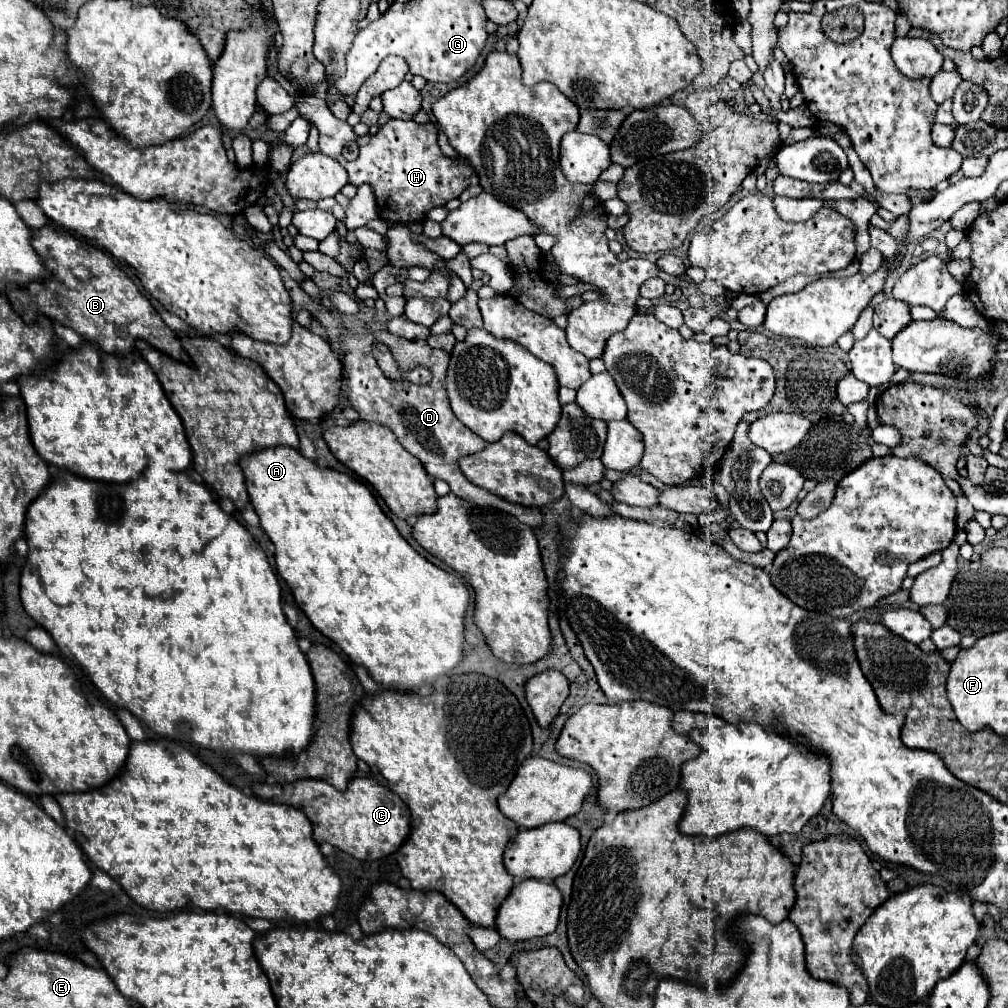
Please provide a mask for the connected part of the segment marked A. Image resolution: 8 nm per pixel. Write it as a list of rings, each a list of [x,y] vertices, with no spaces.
[[[278,445],[278,447],[268,447],[268,449],[254,451],[254,453],[246,453],[240,459],[240,467],[242,467],[244,479],[246,479],[250,503],[254,507],[256,515],[262,519],[262,529],[266,531],[270,541],[276,545],[274,557],[276,557],[276,569],[278,569],[280,577],[290,585],[298,607],[306,613],[306,617],[312,621],[312,625],[318,631],[322,631],[326,637],[330,637],[350,657],[352,663],[364,665],[368,669],[368,673],[372,675],[372,679],[376,683],[380,683],[382,687],[394,687],[400,691],[416,691],[424,685],[432,685],[438,677],[450,673],[460,663],[462,643],[464,643],[464,613],[466,613],[466,607],[470,601],[470,593],[468,593],[466,585],[454,573],[448,573],[448,571],[432,565],[430,561],[426,561],[420,553],[416,553],[408,545],[408,541],[398,533],[394,523],[384,515],[376,497],[366,487],[366,483],[354,479],[348,473],[340,473],[330,467],[326,467],[326,469],[318,467],[316,461],[304,457],[298,449],[288,447],[288,445]]]

